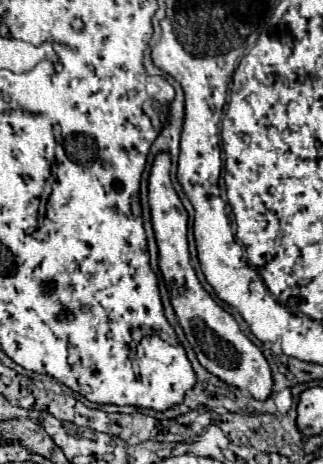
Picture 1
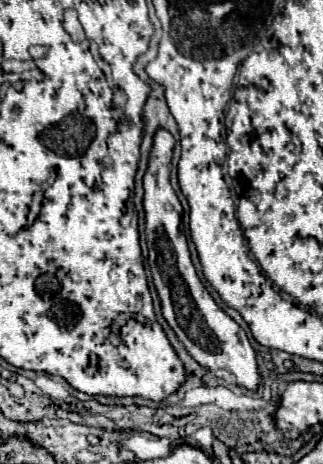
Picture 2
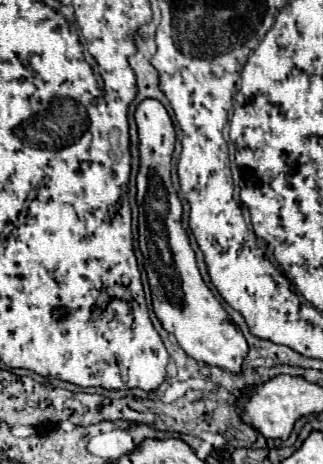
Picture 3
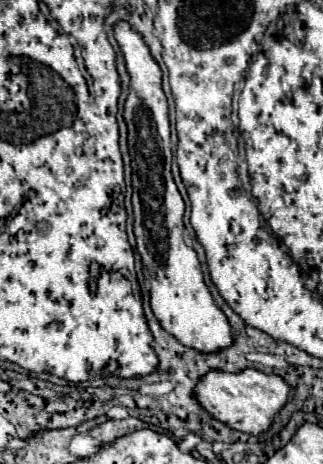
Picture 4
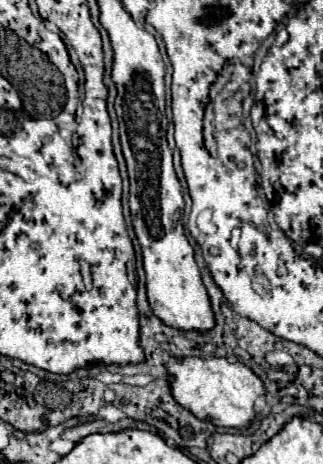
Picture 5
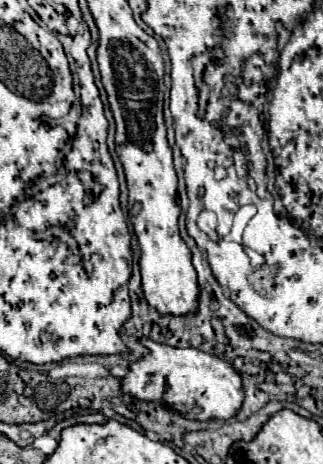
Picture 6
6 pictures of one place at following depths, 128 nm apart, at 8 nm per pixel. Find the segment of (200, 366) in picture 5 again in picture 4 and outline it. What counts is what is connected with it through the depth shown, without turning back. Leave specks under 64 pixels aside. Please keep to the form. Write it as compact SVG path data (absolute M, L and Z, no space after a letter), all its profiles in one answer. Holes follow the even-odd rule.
M246 368L240 372L222 372L222 370L208 370L204 376L198 378L194 386L194 398L198 404L212 414L216 420L224 422L232 430L240 430L246 434L262 434L278 410L286 404L292 388L276 374L264 374L254 368Z

